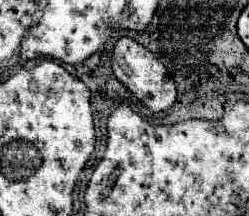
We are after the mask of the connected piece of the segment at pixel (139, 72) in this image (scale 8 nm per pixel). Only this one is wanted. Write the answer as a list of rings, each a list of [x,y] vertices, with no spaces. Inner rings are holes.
[[[122,36],[112,52],[112,70],[116,74],[116,78],[130,90],[136,94],[136,98],[140,102],[144,102],[152,112],[160,112],[166,110],[174,104],[176,100],[176,82],[168,76],[166,66],[162,66],[162,62],[142,44],[138,44],[134,38],[130,36]]]

